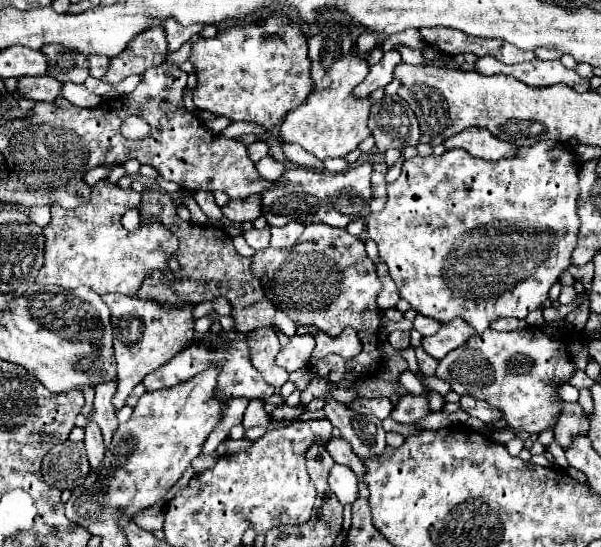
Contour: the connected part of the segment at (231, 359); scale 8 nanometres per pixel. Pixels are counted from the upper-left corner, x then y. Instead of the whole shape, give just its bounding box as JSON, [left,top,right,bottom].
[218,340,274,398]

